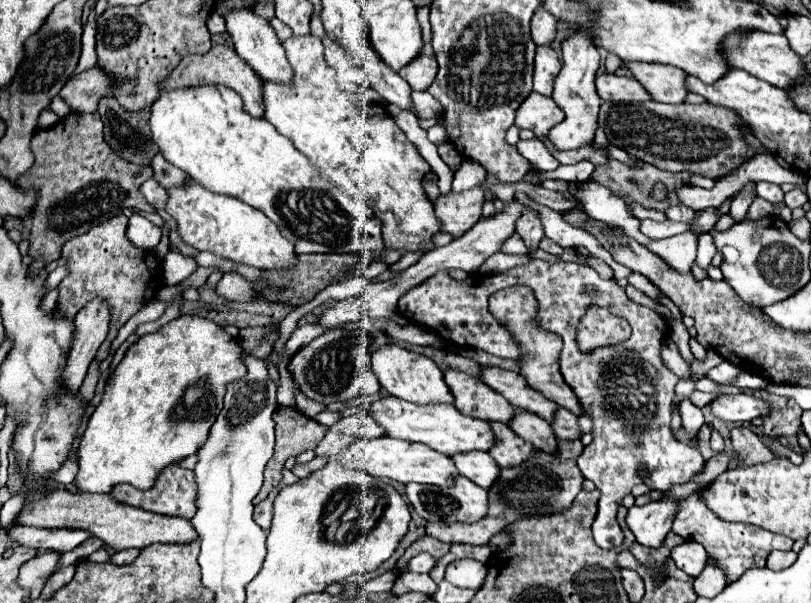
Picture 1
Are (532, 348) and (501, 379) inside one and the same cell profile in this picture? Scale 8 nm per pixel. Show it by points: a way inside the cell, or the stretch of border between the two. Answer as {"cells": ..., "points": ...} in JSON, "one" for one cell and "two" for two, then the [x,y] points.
{"cells":"two","points":[[520,373],[534,389],[537,389],[560,407]]}

